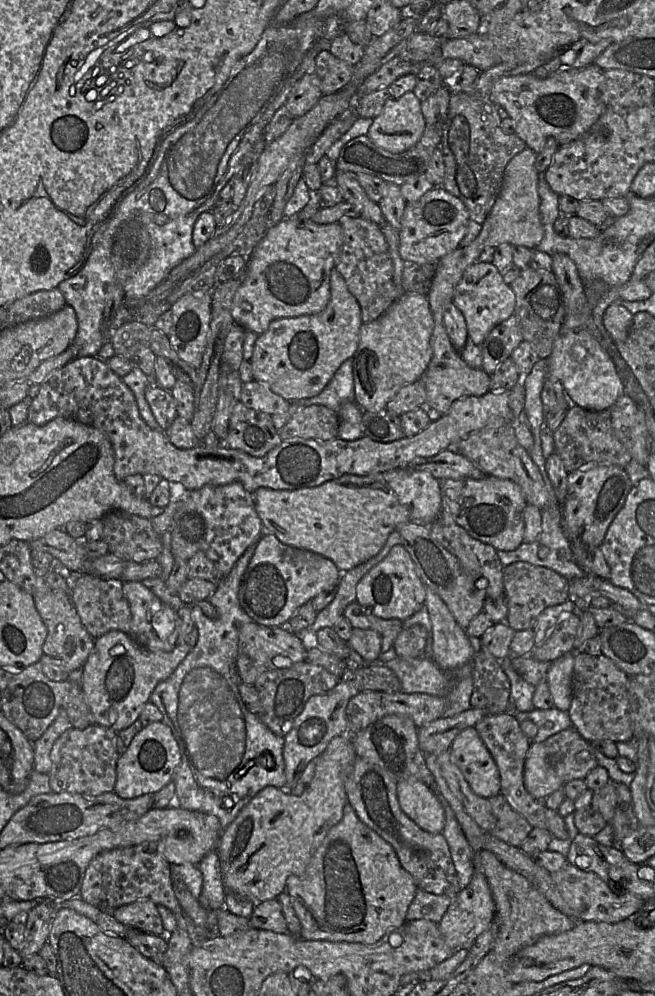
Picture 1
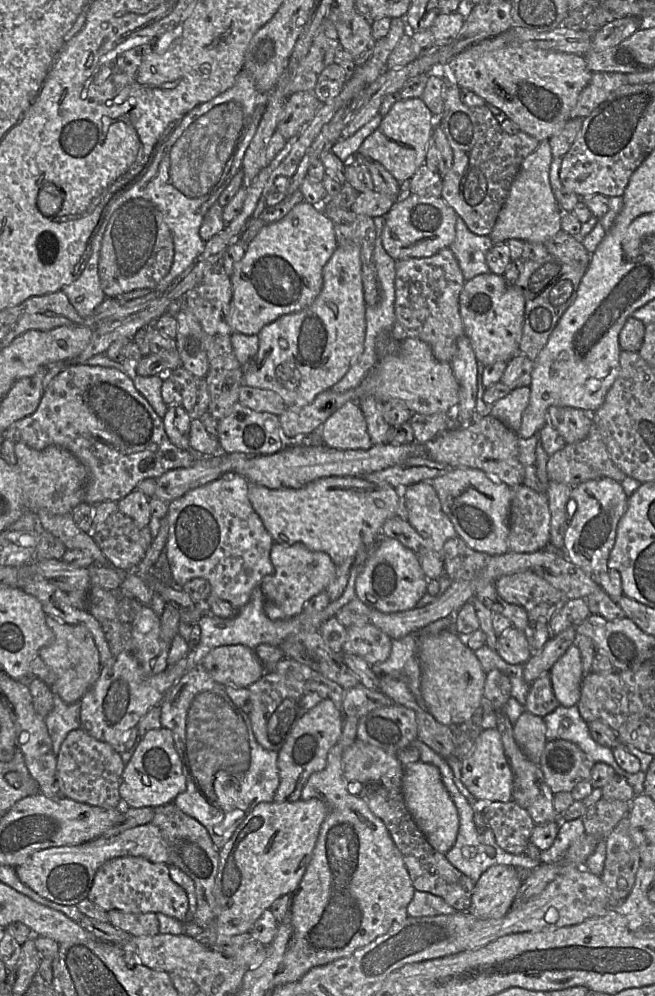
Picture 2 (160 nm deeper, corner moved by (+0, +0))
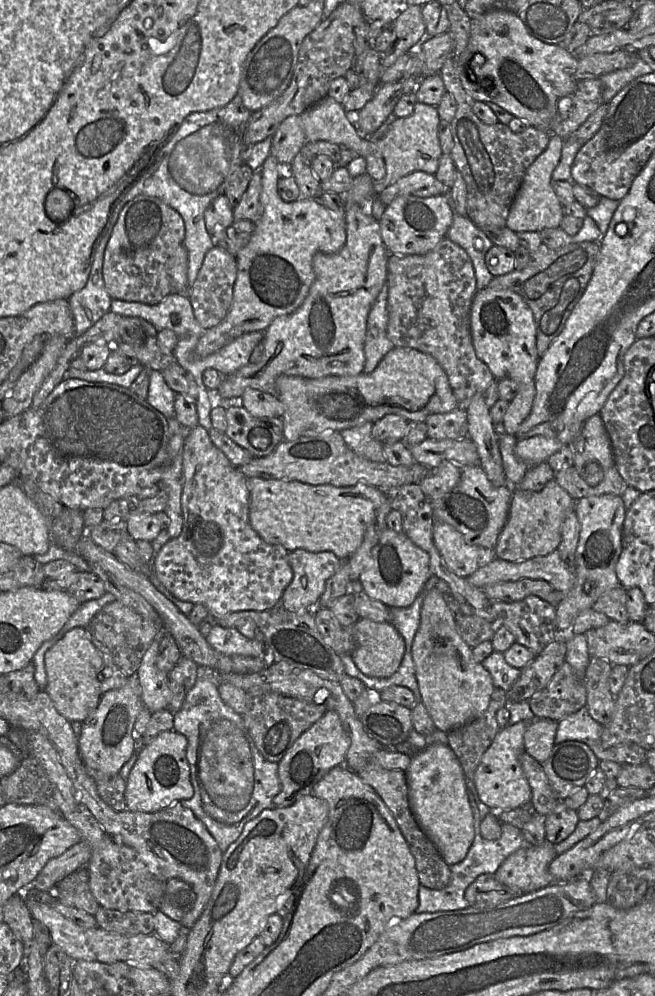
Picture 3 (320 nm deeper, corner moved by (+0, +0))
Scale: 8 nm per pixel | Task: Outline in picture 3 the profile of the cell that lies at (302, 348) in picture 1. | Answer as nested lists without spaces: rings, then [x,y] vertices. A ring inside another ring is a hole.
[[[358,204],[345,205],[346,242],[334,254],[316,252],[312,259],[315,279],[304,302],[291,314],[277,317],[264,332],[264,352],[260,362],[248,364],[229,376],[223,376],[218,394],[225,403],[239,402],[247,388],[276,394],[276,379],[281,375],[303,378],[357,376],[365,366],[364,344],[369,312],[381,289],[387,284],[390,253],[381,237],[380,220]]]

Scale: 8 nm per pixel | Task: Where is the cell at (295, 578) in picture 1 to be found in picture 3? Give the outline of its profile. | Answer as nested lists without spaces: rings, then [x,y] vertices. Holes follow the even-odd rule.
[[[297,549],[288,554],[293,580],[281,598],[283,607],[291,612],[309,612],[322,596],[326,582],[341,566],[342,560],[333,552],[309,552]]]

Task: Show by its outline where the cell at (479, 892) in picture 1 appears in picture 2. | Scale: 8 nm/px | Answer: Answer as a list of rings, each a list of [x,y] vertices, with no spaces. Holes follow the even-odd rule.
[[[502,864],[491,866],[475,883],[467,912],[481,919],[503,917],[514,906],[522,883],[519,869]]]

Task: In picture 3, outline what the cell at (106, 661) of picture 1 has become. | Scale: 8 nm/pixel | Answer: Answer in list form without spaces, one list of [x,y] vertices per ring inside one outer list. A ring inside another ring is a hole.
[[[137,673],[129,676],[122,688],[101,695],[96,709],[82,723],[79,737],[79,752],[86,769],[92,768],[108,775],[119,774],[136,750],[134,724],[143,708]]]

